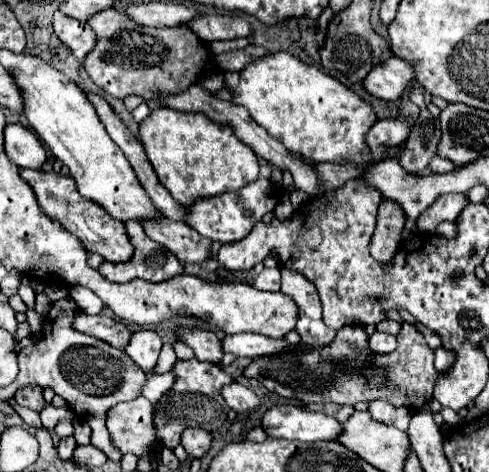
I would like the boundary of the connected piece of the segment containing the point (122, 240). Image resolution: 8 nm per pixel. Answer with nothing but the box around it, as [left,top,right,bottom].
[20,169,134,263]

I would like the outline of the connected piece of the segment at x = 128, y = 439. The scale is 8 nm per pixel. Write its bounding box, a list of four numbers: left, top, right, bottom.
[108,397,156,455]

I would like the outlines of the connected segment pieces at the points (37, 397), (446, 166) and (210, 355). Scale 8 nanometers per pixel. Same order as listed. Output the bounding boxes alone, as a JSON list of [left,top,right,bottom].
[[14,385,48,413],[428,155,456,173],[176,327,222,363]]

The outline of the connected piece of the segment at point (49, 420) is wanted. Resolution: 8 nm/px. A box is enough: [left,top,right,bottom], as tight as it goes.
[42,405,76,429]

